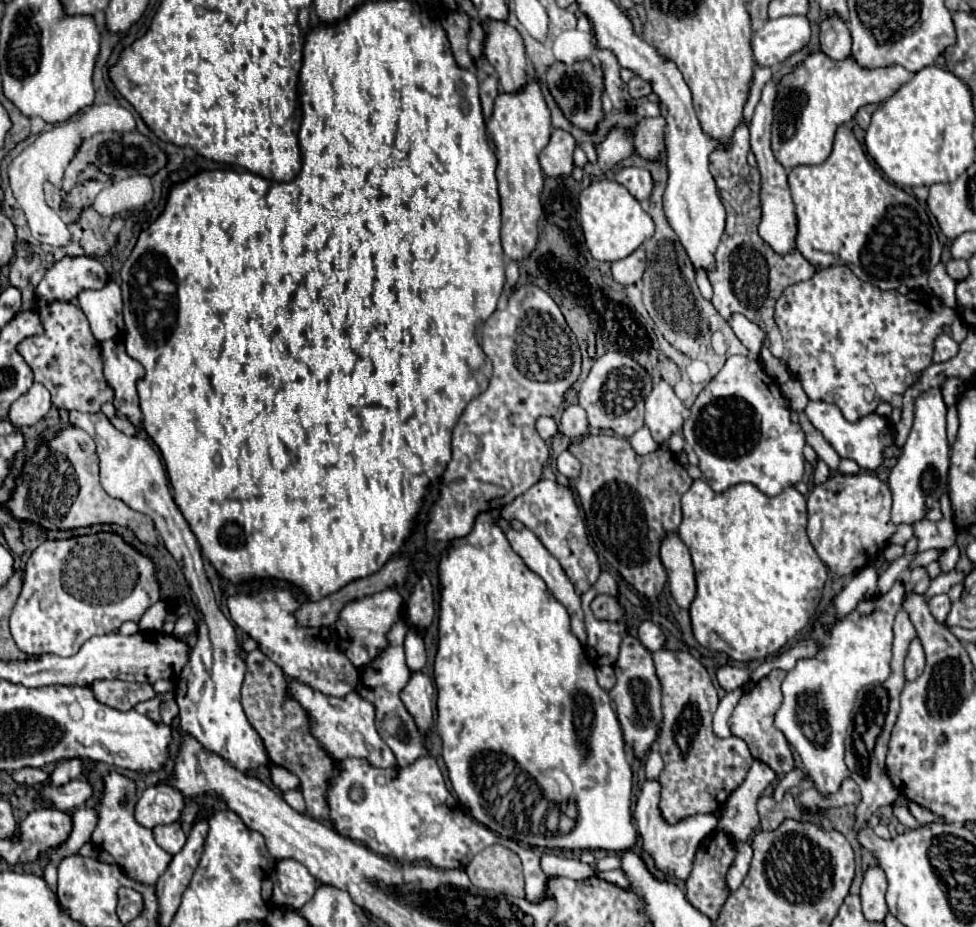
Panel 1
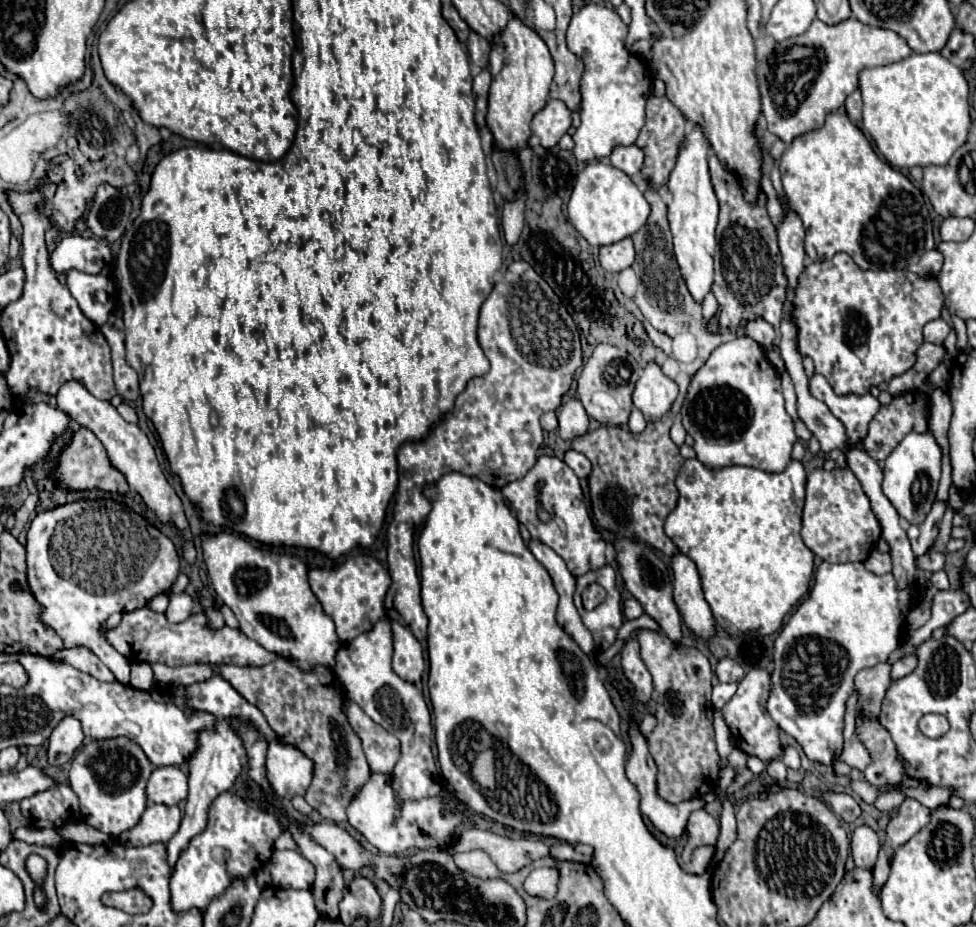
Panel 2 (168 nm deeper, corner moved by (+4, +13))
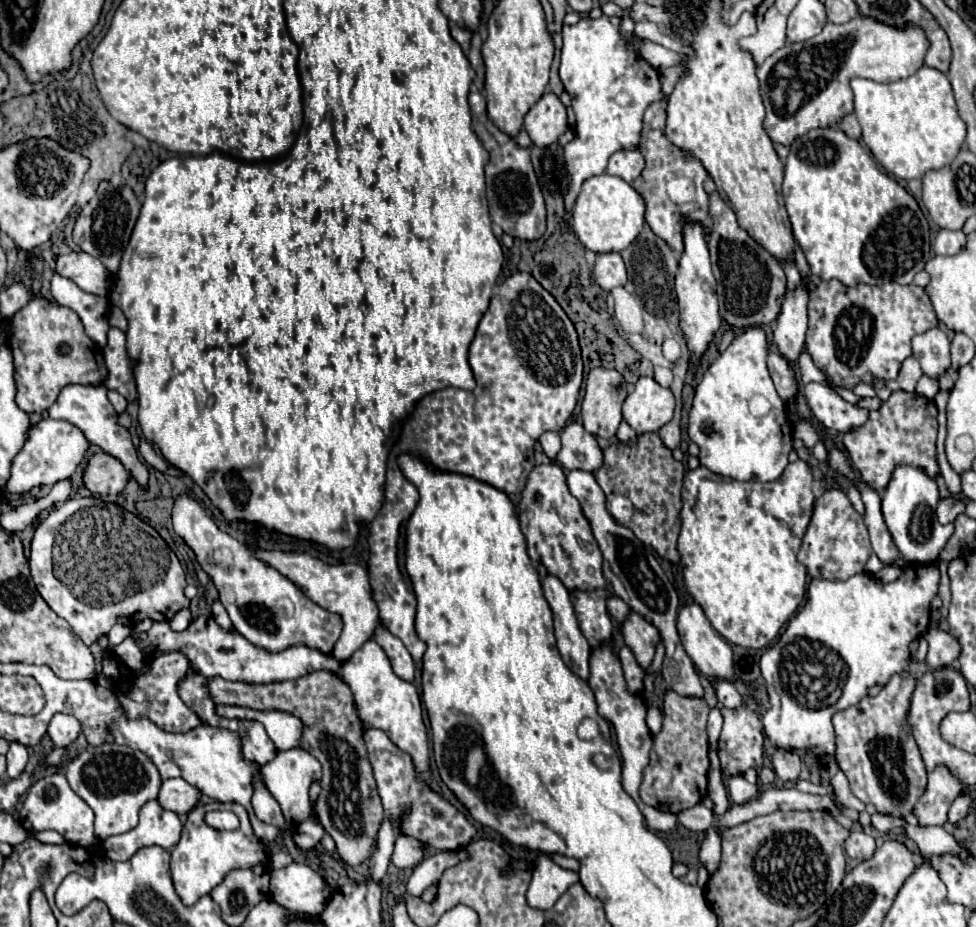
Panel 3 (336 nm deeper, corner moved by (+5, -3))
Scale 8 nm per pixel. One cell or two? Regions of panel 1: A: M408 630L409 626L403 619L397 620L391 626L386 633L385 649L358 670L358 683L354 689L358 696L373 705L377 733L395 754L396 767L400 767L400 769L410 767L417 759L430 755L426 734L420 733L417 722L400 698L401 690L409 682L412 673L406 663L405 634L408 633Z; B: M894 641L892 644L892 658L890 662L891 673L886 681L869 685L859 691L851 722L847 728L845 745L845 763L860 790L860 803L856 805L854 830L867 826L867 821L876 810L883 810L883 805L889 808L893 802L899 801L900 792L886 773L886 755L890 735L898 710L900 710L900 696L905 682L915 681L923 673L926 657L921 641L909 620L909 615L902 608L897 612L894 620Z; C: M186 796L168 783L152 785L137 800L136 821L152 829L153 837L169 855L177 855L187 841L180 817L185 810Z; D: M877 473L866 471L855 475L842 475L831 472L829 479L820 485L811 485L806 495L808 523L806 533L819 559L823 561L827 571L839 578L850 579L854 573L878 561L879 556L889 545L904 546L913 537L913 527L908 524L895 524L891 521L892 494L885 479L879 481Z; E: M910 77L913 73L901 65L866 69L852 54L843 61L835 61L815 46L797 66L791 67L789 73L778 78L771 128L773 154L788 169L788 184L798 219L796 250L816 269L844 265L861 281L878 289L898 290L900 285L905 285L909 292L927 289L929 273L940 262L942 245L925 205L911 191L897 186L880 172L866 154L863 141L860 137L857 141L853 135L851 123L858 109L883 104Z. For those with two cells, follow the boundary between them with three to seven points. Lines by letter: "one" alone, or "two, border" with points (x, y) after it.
A: one
B: two, border (916, 636), (908, 644), (903, 662), (903, 676), (906, 681)
C: two, border (179, 821), (158, 824), (152, 830)
D: one
E: two, border (850, 123), (841, 124), (836, 129), (831, 150), (821, 162), (798, 164), (788, 170)

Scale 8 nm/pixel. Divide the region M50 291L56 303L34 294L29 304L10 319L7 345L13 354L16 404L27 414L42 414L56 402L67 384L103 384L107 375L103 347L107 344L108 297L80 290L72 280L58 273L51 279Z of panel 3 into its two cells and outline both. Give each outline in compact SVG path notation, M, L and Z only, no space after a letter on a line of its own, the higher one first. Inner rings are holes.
M58 273L51 279L50 291L59 306L71 308L84 325L84 331L98 346L105 347L111 309L108 297L96 296L80 290L72 280Z
M34 294L29 304L18 310L10 319L10 333L7 345L13 354L15 368L15 382L17 393L16 404L27 414L42 414L48 411L56 402L60 390L67 384L95 385L103 384L107 375L106 363L103 356L103 347L98 346L84 331L84 325L76 312L71 308L59 306Z

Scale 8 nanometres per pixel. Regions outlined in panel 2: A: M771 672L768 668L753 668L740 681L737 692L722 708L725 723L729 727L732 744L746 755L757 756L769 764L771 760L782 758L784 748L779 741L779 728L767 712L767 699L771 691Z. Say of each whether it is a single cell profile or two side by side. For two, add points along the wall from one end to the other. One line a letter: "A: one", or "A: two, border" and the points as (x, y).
A: one

